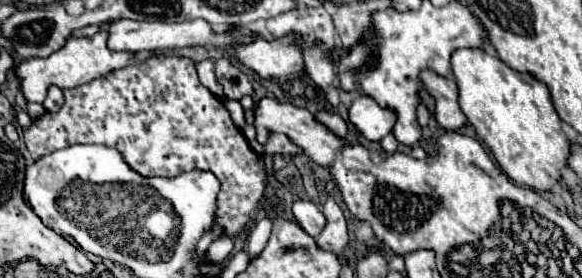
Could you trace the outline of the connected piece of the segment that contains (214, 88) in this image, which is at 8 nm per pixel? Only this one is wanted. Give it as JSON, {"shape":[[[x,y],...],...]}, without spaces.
{"shape":[[[202,60],[196,64],[198,68],[198,76],[200,76],[200,82],[214,94],[218,96],[220,100],[224,100],[224,90],[220,88],[220,82],[216,80],[216,74],[214,74],[214,62],[212,60]]]}

